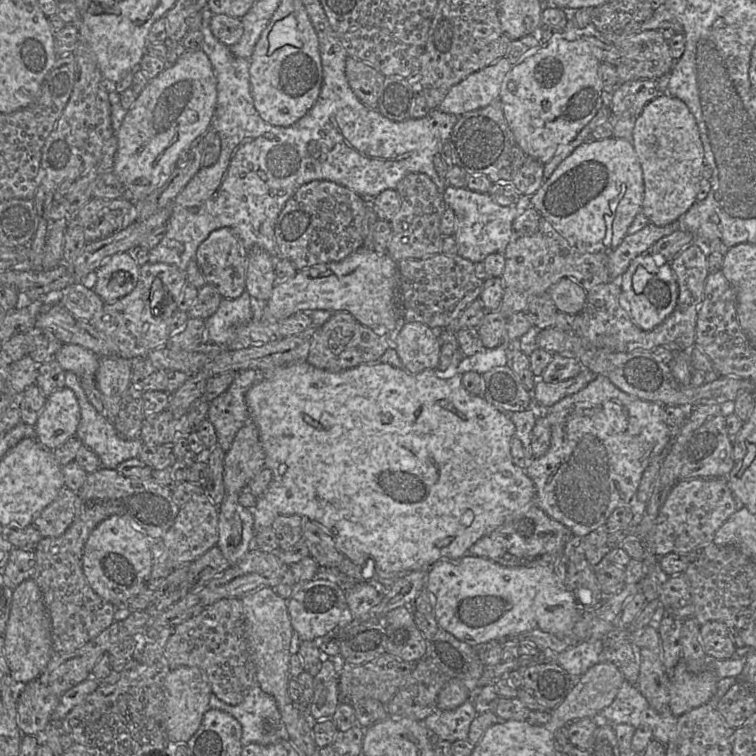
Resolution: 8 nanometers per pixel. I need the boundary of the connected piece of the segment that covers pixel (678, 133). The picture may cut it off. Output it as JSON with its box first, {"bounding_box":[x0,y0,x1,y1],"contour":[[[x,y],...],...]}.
{"bounding_box":[632,93,704,226],"contour":[[[667,93],[660,94],[637,116],[632,145],[643,172],[641,213],[655,226],[675,222],[697,201],[702,179],[704,149],[694,116],[680,99]]]}

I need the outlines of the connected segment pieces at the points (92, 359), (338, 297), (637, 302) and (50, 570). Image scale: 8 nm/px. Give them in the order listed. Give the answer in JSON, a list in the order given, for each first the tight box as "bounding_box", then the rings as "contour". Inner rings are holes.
[{"bounding_box":[56,344,100,381],"contour":[[[63,344],[56,354],[56,360],[64,371],[73,372],[80,381],[95,379],[100,364],[99,356],[74,344]]]},{"bounding_box":[265,245,403,334],"contour":[[[363,245],[340,261],[316,264],[297,271],[287,280],[278,281],[265,308],[277,321],[297,312],[349,312],[379,334],[394,332],[403,323],[398,305],[398,262],[388,253],[378,254]]]},{"bounding_box":[619,253,678,331],"contour":[[[643,253],[635,257],[628,269],[619,279],[621,295],[619,302],[629,313],[632,322],[644,331],[650,331],[660,325],[674,310],[678,298],[678,286],[670,267],[670,262],[663,261],[650,253]],[[642,266],[650,273],[650,279],[644,290],[636,294],[632,288],[632,276],[636,269]]]},{"bounding_box":[33,468,180,653],"contour":[[[99,468],[97,471],[89,473],[87,475],[87,479],[84,483],[84,485],[79,489],[79,491],[75,492],[78,496],[77,498],[77,512],[75,515],[75,518],[72,522],[72,524],[67,528],[67,530],[59,537],[43,537],[35,550],[36,555],[36,569],[33,575],[33,579],[37,583],[42,596],[44,600],[44,604],[46,606],[47,612],[49,614],[50,620],[51,620],[51,641],[52,641],[52,649],[53,653],[70,653],[75,651],[76,649],[82,647],[85,643],[87,643],[89,640],[96,637],[98,634],[100,634],[103,630],[108,628],[115,620],[114,620],[114,610],[115,606],[100,597],[98,594],[94,592],[94,590],[90,587],[88,584],[85,575],[83,573],[83,566],[82,566],[82,556],[83,556],[83,549],[84,545],[91,534],[91,532],[94,530],[94,528],[104,521],[105,519],[109,518],[112,515],[121,515],[126,516],[129,519],[134,520],[137,524],[139,524],[143,530],[146,532],[146,534],[152,539],[152,540],[161,540],[168,529],[172,526],[174,523],[174,520],[179,512],[180,507],[174,502],[172,497],[172,491],[170,491],[167,487],[159,484],[156,482],[152,477],[148,478],[136,478],[136,477],[125,477],[122,474],[120,474],[115,469],[107,469],[107,468]]]}]

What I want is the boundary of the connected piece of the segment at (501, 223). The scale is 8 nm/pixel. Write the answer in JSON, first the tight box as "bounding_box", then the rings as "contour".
{"bounding_box":[444,187,518,262],"contour":[[[445,187],[444,199],[456,217],[454,238],[457,254],[469,261],[483,262],[492,253],[503,253],[509,242],[515,237],[512,223],[518,214],[514,205],[502,206],[496,203],[488,193],[471,191],[468,188]]]}

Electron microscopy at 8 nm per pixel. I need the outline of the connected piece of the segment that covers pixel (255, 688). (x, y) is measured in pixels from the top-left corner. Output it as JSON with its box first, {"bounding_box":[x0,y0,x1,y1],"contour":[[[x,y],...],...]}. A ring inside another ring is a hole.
{"bounding_box":[209,673,288,747],"contour":[[[255,673],[249,692],[240,704],[226,704],[211,693],[209,708],[226,712],[240,723],[242,747],[251,743],[269,745],[278,740],[288,740],[276,702],[262,691],[255,679]]]}

